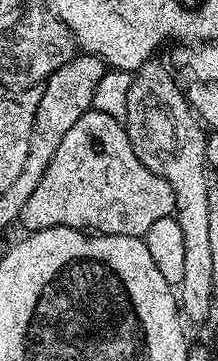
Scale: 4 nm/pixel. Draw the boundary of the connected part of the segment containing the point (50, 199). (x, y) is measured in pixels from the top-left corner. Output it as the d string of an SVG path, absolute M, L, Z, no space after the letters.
M91 109L62 136L54 160L42 172L42 180L38 180L38 188L34 188L22 207L18 222L28 232L65 226L71 230L143 238L157 220L173 217L175 209L170 184L162 176L154 176L134 156L123 121Z

